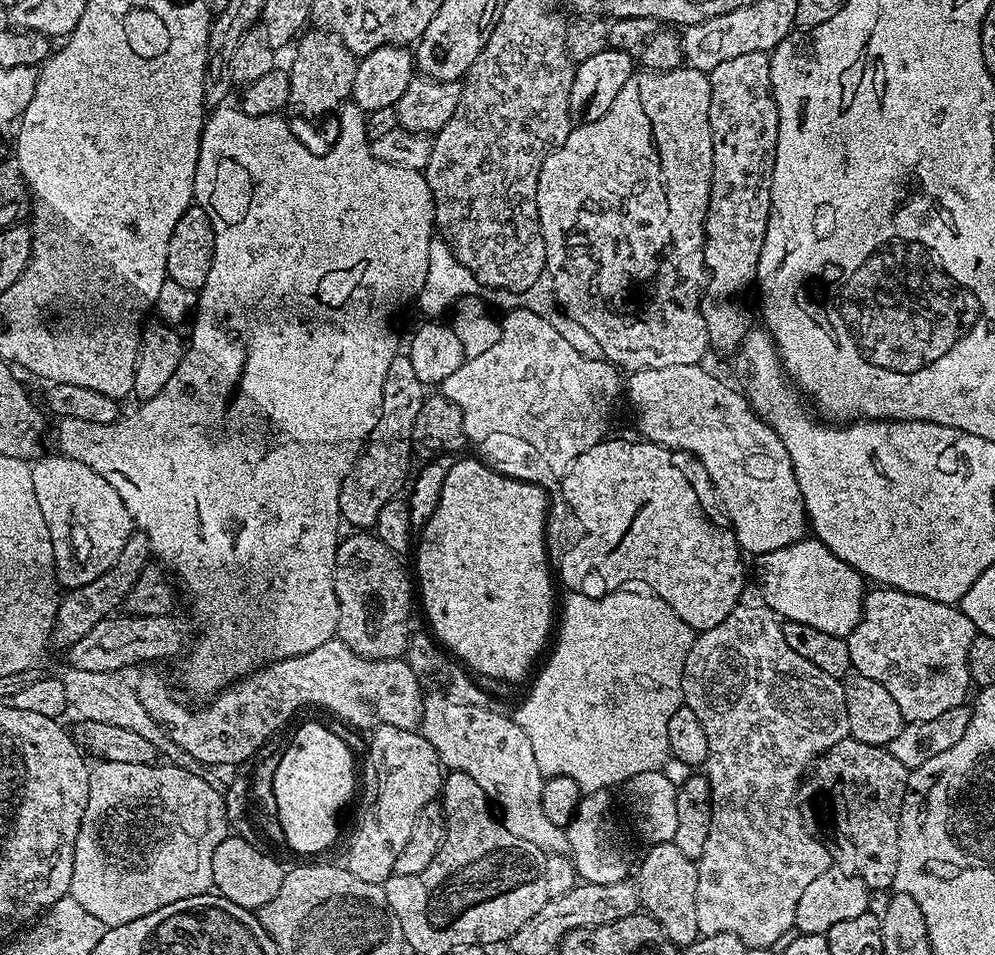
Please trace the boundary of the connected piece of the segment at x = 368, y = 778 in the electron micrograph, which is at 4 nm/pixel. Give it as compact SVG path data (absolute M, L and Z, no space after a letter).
M382 726L375 729L371 733L372 741L368 744L368 753L365 754L364 760L362 756L362 787L358 792L358 804L360 800L360 809L356 812L356 825L352 828L352 837L348 840L348 860L346 867L350 870L350 874L354 874L354 878L362 878L362 882L374 882L375 884L383 884L394 874L394 862L398 859L400 853L406 847L406 841L410 839L410 830L414 830L414 818L418 818L418 810L422 810L422 806L433 803L441 795L442 792L442 765L438 754L434 750L434 746L430 746L430 742L426 742L426 738L421 736L416 730L402 730L398 726Z

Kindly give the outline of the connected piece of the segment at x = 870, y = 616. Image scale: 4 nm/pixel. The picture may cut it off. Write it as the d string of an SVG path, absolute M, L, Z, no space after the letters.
M876 586L864 593L864 609L858 626L846 637L850 662L858 674L874 678L898 702L905 721L917 724L938 718L946 710L954 710L969 698L968 655L974 638L978 635L974 622L956 604L943 604L918 594L906 594L897 588Z

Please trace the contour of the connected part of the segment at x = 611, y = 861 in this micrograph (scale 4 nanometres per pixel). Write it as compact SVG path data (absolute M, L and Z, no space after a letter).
M611 791L589 792L581 795L574 818L567 826L568 852L576 865L576 875L589 884L609 884L629 879L628 856L624 853L624 840L620 828L612 817Z

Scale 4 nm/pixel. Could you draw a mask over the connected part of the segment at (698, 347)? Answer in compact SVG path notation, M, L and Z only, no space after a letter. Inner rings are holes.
M681 66L669 72L653 72L651 70L633 71L630 82L622 86L618 98L614 98L614 106L598 118L598 122L578 124L572 132L542 162L542 170L538 174L538 218L542 226L542 238L546 246L547 279L552 281L552 296L568 319L578 322L582 330L586 330L602 346L602 354L609 364L631 374L643 368L661 368L662 366L690 366L701 363L704 355L710 352L706 322L700 313L700 297L706 283L704 266L704 223L708 217L710 202L710 186L712 185L712 135L710 134L710 82L708 73L697 68ZM576 230L590 230L594 238L602 238L598 244L578 244L576 250L562 250L562 234L578 234Z

